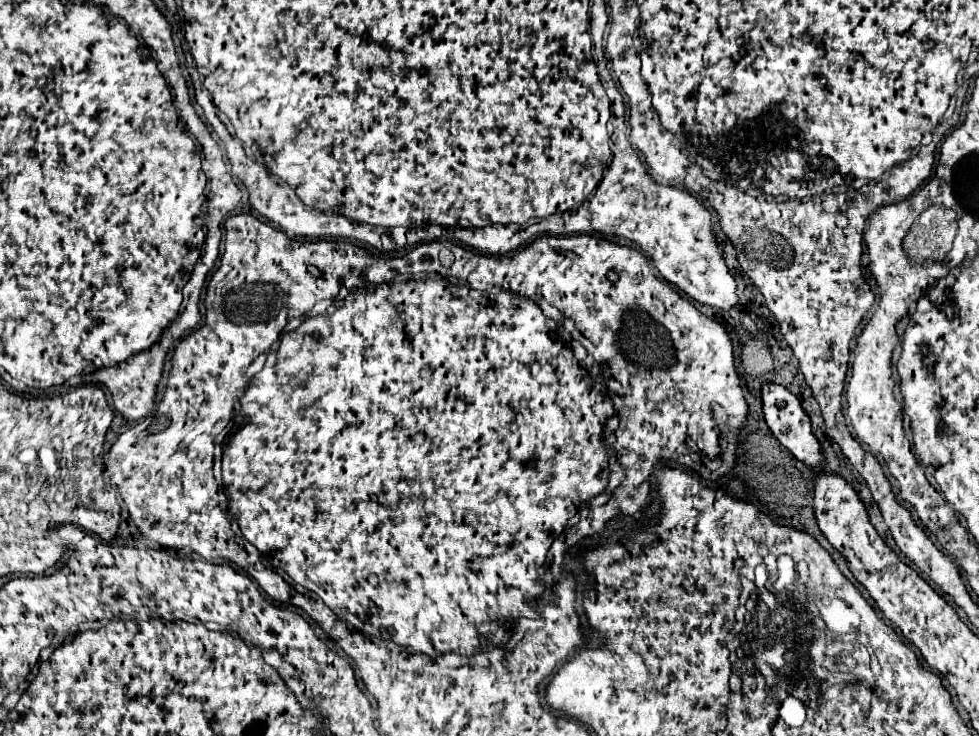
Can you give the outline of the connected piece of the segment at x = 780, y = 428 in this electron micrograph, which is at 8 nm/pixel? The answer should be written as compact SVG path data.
M764 383L760 393L762 393L762 403L764 403L764 407L762 407L764 419L766 419L766 425L770 427L770 431L774 433L774 437L784 447L788 447L790 453L796 459L800 459L804 465L808 465L812 471L820 471L822 465L824 465L824 457L820 453L820 443L810 429L810 417L802 409L798 397L792 391L788 391L786 387L776 385L776 383Z

